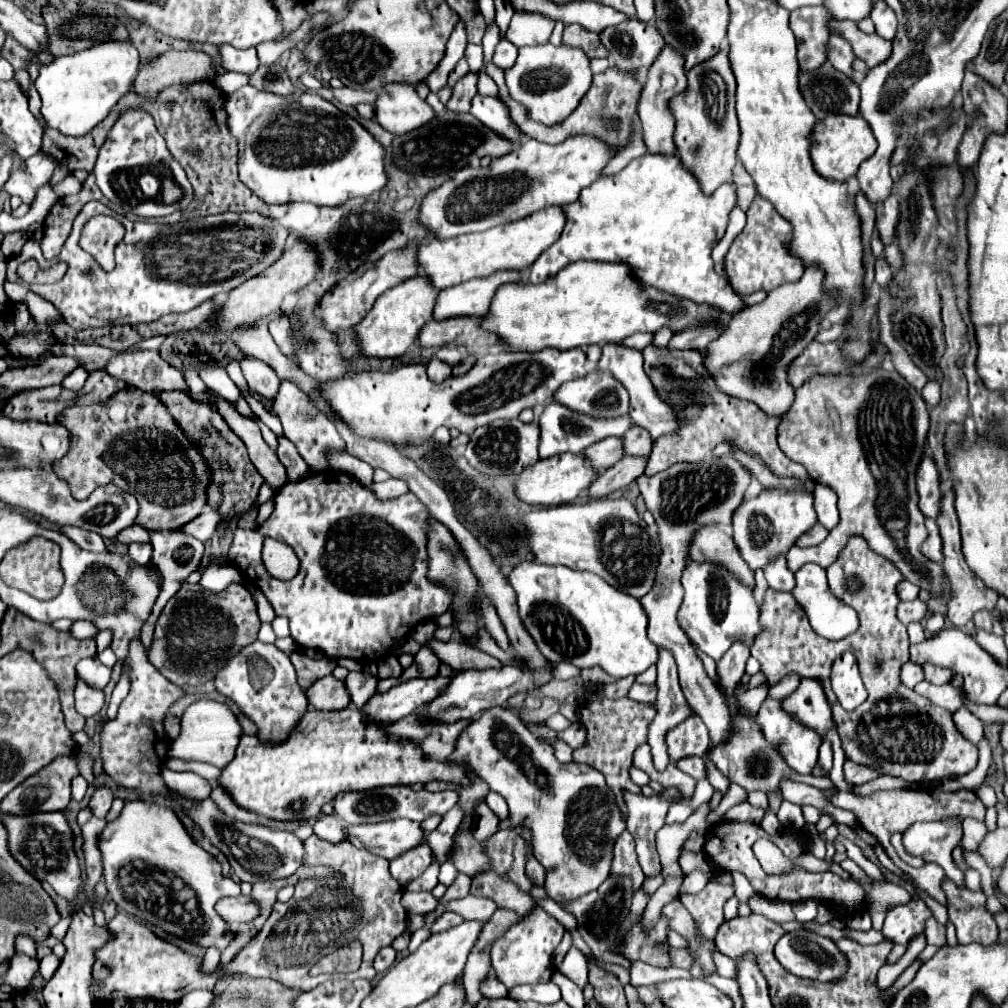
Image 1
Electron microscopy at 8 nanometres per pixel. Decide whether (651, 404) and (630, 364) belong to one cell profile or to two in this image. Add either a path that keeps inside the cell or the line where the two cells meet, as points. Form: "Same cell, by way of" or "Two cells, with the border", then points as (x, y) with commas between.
Same cell, by way of (640, 384)

